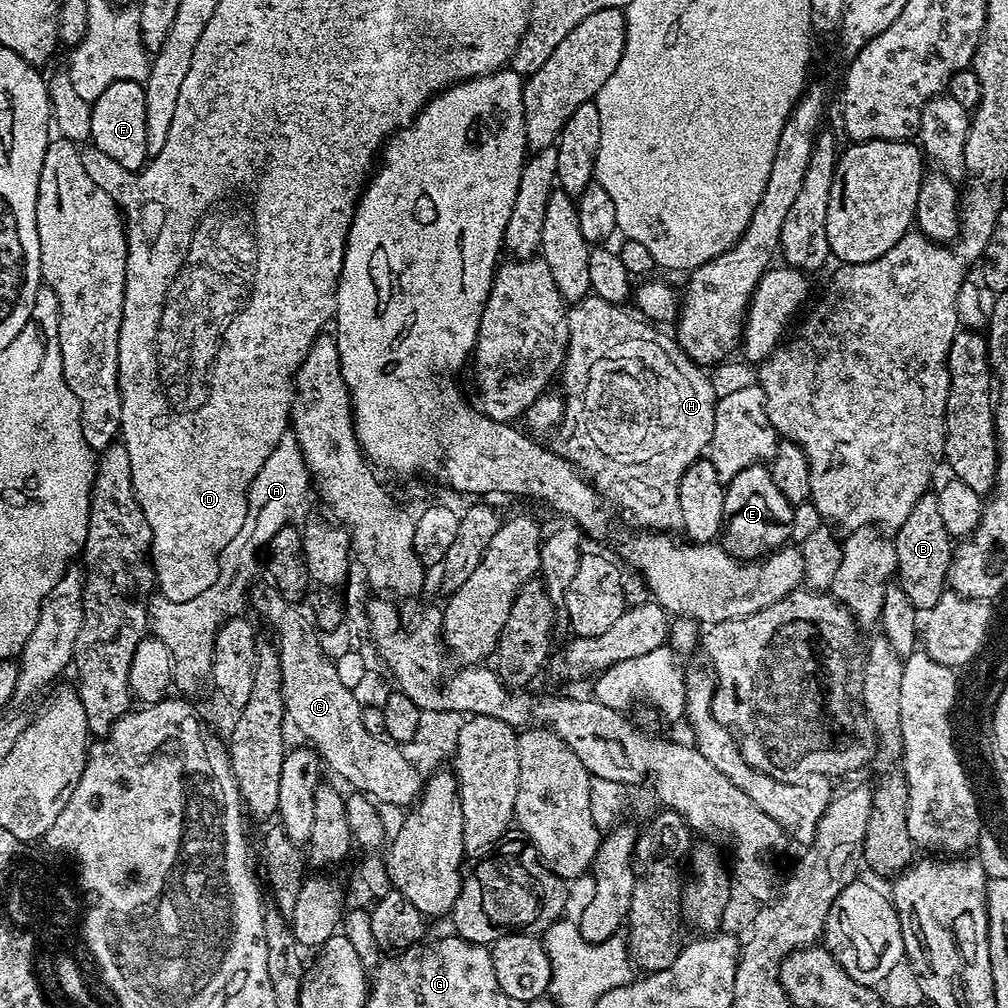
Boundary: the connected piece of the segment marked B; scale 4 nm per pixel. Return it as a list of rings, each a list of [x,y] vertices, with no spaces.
[[[935,491],[924,493],[910,510],[910,515],[902,526],[895,529],[894,543],[896,545],[896,576],[902,590],[910,598],[910,602],[921,613],[927,614],[942,598],[948,582],[948,567],[954,551],[954,537],[947,532],[946,525],[938,514],[938,498]]]

